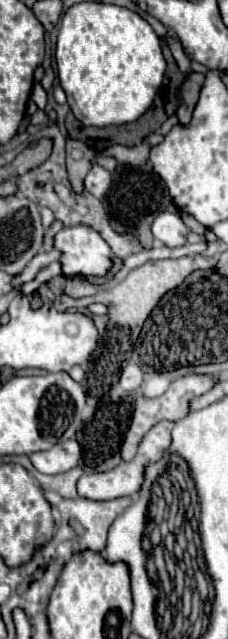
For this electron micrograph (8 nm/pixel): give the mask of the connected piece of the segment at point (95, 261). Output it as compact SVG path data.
M65 226L55 236L55 248L61 250L65 276L103 276L111 268L111 248L89 226Z

